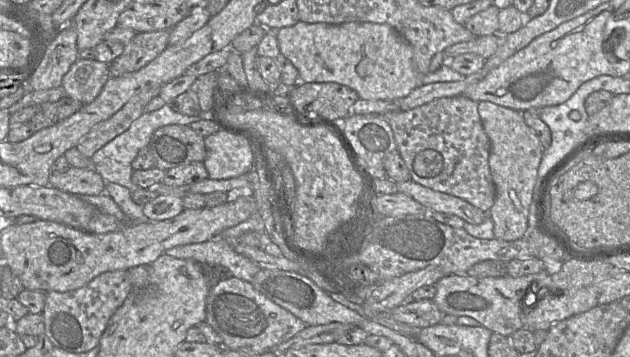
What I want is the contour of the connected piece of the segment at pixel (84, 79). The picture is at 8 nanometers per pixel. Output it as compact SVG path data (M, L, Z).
M78 58L63 76L61 87L65 96L85 105L95 100L110 77L108 63Z

